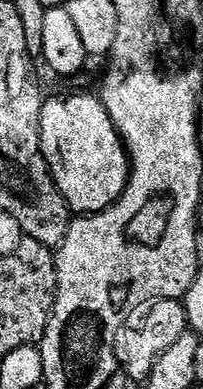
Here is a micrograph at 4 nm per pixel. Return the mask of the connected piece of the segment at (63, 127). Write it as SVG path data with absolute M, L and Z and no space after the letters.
M58 96L42 105L42 153L52 178L74 214L93 214L111 208L126 188L130 158L101 99L94 96Z

